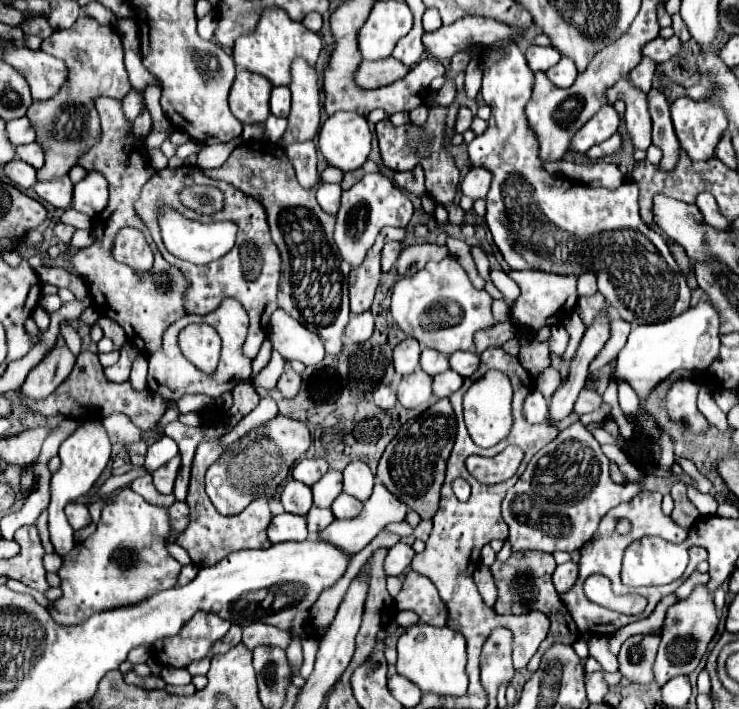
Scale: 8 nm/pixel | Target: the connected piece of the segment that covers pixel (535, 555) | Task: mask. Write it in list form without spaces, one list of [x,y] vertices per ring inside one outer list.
[[[527,552],[527,554],[511,556],[507,562],[495,562],[493,564],[493,578],[495,578],[495,584],[499,588],[495,612],[519,614],[519,612],[525,612],[527,608],[537,608],[551,618],[549,636],[541,642],[537,654],[531,658],[531,662],[527,666],[531,672],[535,672],[539,668],[539,662],[541,662],[541,658],[549,646],[553,646],[557,642],[561,642],[561,644],[573,644],[575,642],[575,622],[571,620],[567,608],[563,606],[561,598],[557,596],[557,592],[553,588],[553,582],[551,582],[551,574],[553,574],[555,566],[557,564],[555,564],[553,556],[541,554],[541,552]]]

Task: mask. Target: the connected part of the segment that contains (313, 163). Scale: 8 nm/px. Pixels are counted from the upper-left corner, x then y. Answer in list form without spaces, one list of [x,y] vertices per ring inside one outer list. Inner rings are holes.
[[[297,142],[297,144],[291,144],[291,146],[285,146],[285,152],[295,166],[299,184],[303,188],[313,188],[319,182],[315,144],[313,142]]]

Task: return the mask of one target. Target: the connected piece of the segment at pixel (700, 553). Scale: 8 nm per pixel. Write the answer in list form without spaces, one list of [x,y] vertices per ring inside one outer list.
[[[691,548],[689,550],[689,556],[691,556],[691,562],[689,562],[689,566],[687,566],[687,576],[697,568],[697,564],[699,562],[703,562],[703,560],[707,560],[707,552],[705,552],[705,548]]]

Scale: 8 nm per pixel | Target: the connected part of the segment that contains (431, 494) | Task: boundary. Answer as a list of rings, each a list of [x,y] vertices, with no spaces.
[[[441,400],[441,406],[433,404],[417,418],[403,424],[395,440],[385,448],[377,478],[399,498],[403,500],[411,510],[415,510],[421,520],[431,520],[439,508],[441,498],[441,486],[445,480],[445,462],[453,450],[457,432],[457,420],[455,412],[449,406],[449,400]]]

